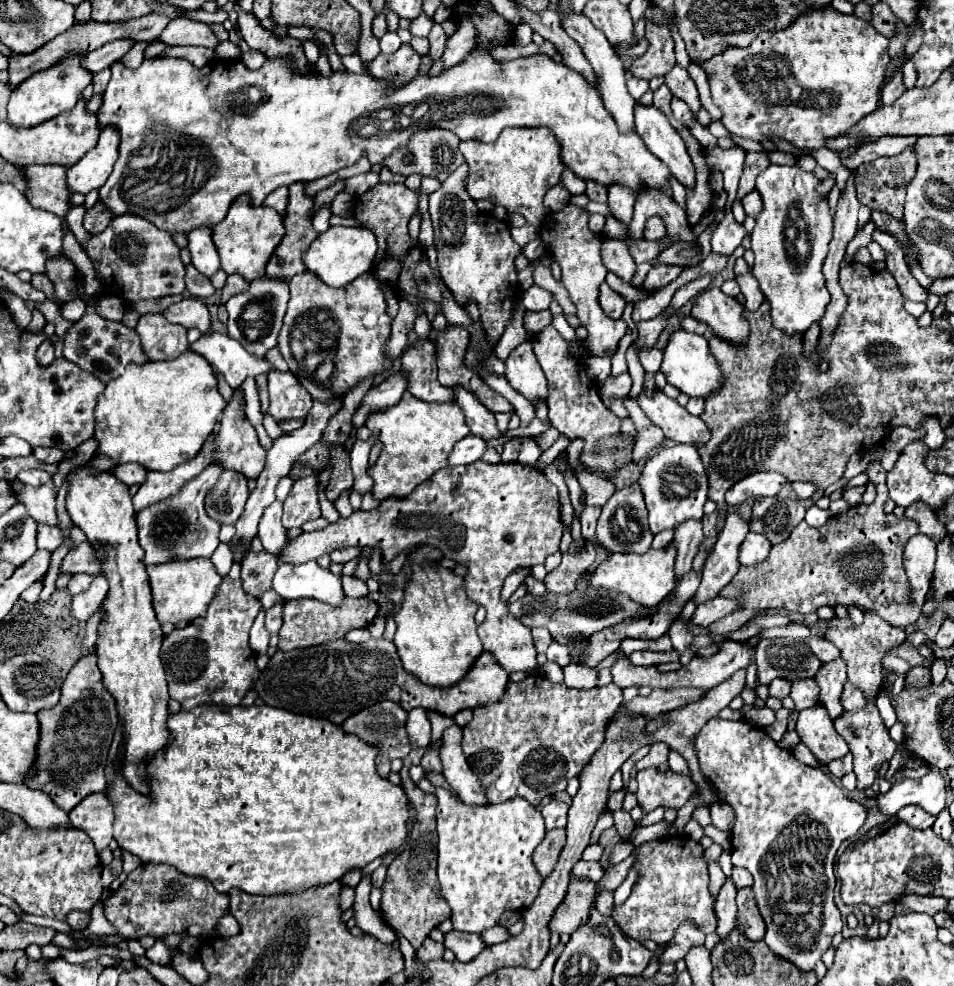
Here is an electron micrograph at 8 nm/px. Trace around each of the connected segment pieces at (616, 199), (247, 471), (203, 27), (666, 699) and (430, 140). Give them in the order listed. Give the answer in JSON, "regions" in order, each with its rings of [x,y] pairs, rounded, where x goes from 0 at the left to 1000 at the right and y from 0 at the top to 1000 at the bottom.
{"regions":[[[[642,187],[637,191],[637,211],[646,223],[650,223],[654,229],[662,223],[662,211],[665,211],[665,199],[658,191]]],[[[254,396],[245,398],[243,408],[235,416],[231,446],[226,446],[226,467],[235,471],[235,477],[243,475],[258,485],[268,485],[279,471],[279,456],[273,452],[268,436],[256,422]]],[[[195,18],[179,20],[164,41],[176,47],[213,47],[220,50],[230,44],[219,25]]],[[[688,698],[688,700],[683,700],[681,706],[677,706],[677,708],[669,706],[660,712],[650,714],[650,718],[658,720],[660,724],[671,724],[671,726],[683,728],[694,722],[702,722],[713,716],[732,712],[734,708],[738,708],[740,702],[742,700],[734,700],[734,698],[702,698],[702,700]]],[[[461,130],[440,132],[430,138],[428,146],[421,146],[419,150],[415,150],[415,154],[411,154],[411,158],[403,160],[398,166],[391,167],[389,173],[398,174],[405,168],[411,176],[430,178],[436,174],[440,178],[453,178],[453,181],[459,181],[461,185],[465,185],[486,164],[486,158],[482,156],[480,146],[482,146],[480,138],[474,136],[472,132],[461,132]]]]}

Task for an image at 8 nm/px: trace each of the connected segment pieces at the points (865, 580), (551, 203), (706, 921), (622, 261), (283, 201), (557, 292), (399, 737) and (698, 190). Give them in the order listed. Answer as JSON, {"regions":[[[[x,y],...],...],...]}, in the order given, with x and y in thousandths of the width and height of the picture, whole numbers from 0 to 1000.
{"regions":[[[[925,489],[922,501],[918,503],[918,507],[912,513],[908,513],[908,511],[893,513],[893,515],[889,515],[889,519],[872,523],[872,527],[868,527],[868,531],[864,531],[860,535],[849,535],[845,529],[836,531],[824,550],[809,554],[805,568],[801,568],[799,572],[792,572],[788,576],[778,574],[774,578],[774,582],[767,586],[767,590],[756,599],[755,603],[767,604],[771,598],[780,598],[780,602],[776,606],[776,609],[780,609],[780,617],[774,617],[771,621],[748,631],[742,639],[751,645],[765,643],[765,641],[774,639],[776,635],[780,635],[792,621],[807,619],[807,617],[822,617],[828,621],[851,623],[860,615],[874,617],[878,613],[897,615],[906,621],[914,619],[925,629],[929,629],[933,635],[950,637],[950,635],[958,633],[964,627],[966,619],[960,617],[956,613],[956,609],[952,609],[952,584],[948,584],[945,560],[948,560],[950,550],[962,542],[962,535],[960,535],[960,529],[950,523],[941,525],[937,521],[929,521],[925,517],[927,507],[929,507],[929,491]]],[[[585,187],[572,195],[570,209],[574,215],[585,215],[587,211],[591,211],[591,207],[595,207],[595,201],[597,201],[597,195],[589,187]]],[[[696,850],[683,852],[669,860],[669,872],[665,880],[671,884],[662,907],[654,917],[644,919],[644,935],[665,953],[686,953],[690,957],[700,957],[706,951],[709,941],[715,933],[730,933],[734,941],[742,947],[751,941],[748,909],[742,905],[742,880],[738,872],[738,860],[723,850]]],[[[631,243],[631,266],[639,276],[650,280],[654,286],[660,286],[667,276],[667,268],[658,256],[658,249],[650,243]]],[[[291,191],[277,203],[277,209],[287,211],[294,219],[300,219],[300,207],[302,207],[302,191]]],[[[566,266],[562,268],[562,274],[560,274],[560,288],[574,294],[574,296],[579,296],[583,300],[583,306],[589,310],[591,318],[602,318],[604,316],[604,312],[602,312],[602,308],[600,308],[600,304],[595,300],[595,294],[589,290],[589,286],[581,284],[577,272],[572,272]]],[[[403,710],[403,712],[396,712],[371,726],[367,726],[358,738],[367,744],[373,744],[375,748],[379,748],[382,753],[386,755],[392,755],[398,759],[398,765],[394,769],[394,779],[396,779],[396,785],[400,789],[407,789],[409,785],[409,771],[413,769],[426,769],[428,763],[432,761],[430,757],[430,751],[428,751],[428,744],[426,744],[426,720],[419,718],[415,712],[409,712],[409,710]]],[[[702,122],[702,126],[717,140],[717,144],[721,148],[721,154],[725,158],[725,164],[730,168],[730,189],[727,191],[719,191],[719,195],[721,195],[721,201],[719,201],[719,207],[721,207],[721,225],[727,229],[727,227],[732,227],[732,223],[736,221],[736,217],[744,211],[744,205],[746,205],[746,199],[748,199],[746,193],[744,193],[744,187],[742,187],[744,172],[740,170],[740,162],[738,162],[738,156],[734,152],[732,142],[723,136],[723,132],[719,130],[719,126],[715,126],[713,122]]]]}

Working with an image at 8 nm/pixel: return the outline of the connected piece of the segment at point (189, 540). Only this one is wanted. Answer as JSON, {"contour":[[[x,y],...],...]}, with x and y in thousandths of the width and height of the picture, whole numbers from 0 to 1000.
{"contour":[[[220,471],[218,475],[214,475],[214,479],[210,479],[210,483],[205,483],[205,487],[193,491],[193,495],[184,503],[178,503],[176,507],[168,507],[168,511],[159,511],[143,521],[145,550],[153,560],[151,570],[172,572],[180,568],[201,568],[201,566],[222,564],[222,560],[231,552],[229,548],[231,531],[218,525],[214,517],[214,505],[218,497],[226,491],[231,481],[233,481],[233,473]]]}

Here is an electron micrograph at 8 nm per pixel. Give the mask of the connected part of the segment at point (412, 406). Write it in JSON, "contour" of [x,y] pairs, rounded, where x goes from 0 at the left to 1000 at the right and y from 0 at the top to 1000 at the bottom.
{"contour":[[[423,398],[415,412],[407,414],[405,418],[390,420],[384,432],[390,440],[396,440],[396,446],[403,450],[394,473],[386,475],[386,481],[392,487],[390,503],[394,507],[428,503],[436,493],[451,487],[453,481],[457,481],[461,475],[468,475],[470,460],[474,458],[476,450],[493,440],[482,412],[442,408],[428,398]]]}

